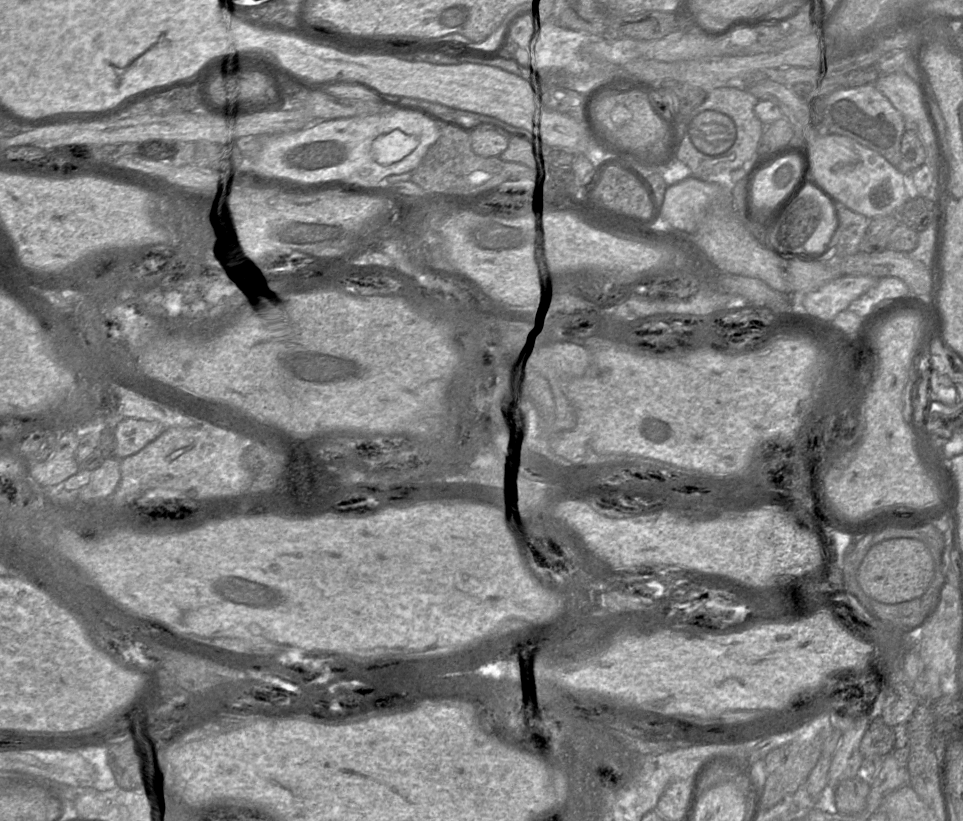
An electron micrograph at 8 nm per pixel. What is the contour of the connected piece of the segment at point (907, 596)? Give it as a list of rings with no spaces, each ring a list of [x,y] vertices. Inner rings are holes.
[[[891,538],[875,544],[863,558],[857,580],[862,590],[883,603],[900,603],[922,596],[935,575],[930,548],[915,538]]]

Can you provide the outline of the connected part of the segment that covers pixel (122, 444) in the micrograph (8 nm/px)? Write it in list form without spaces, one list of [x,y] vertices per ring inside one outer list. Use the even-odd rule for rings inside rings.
[[[132,418],[121,421],[115,428],[115,457],[124,459],[139,452],[166,429],[160,422]]]

